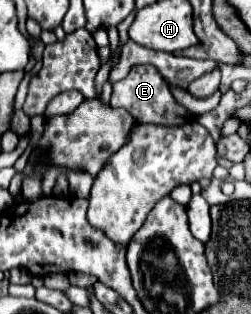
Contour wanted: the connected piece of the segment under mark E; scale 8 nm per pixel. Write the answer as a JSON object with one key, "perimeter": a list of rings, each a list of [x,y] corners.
{"perimeter":[[[141,64],[135,66],[123,80],[113,84],[113,94],[111,94],[111,108],[125,108],[127,112],[133,114],[135,122],[143,124],[159,124],[159,126],[183,126],[191,118],[179,102],[175,102],[169,86],[161,78],[159,70],[153,64]]]}

